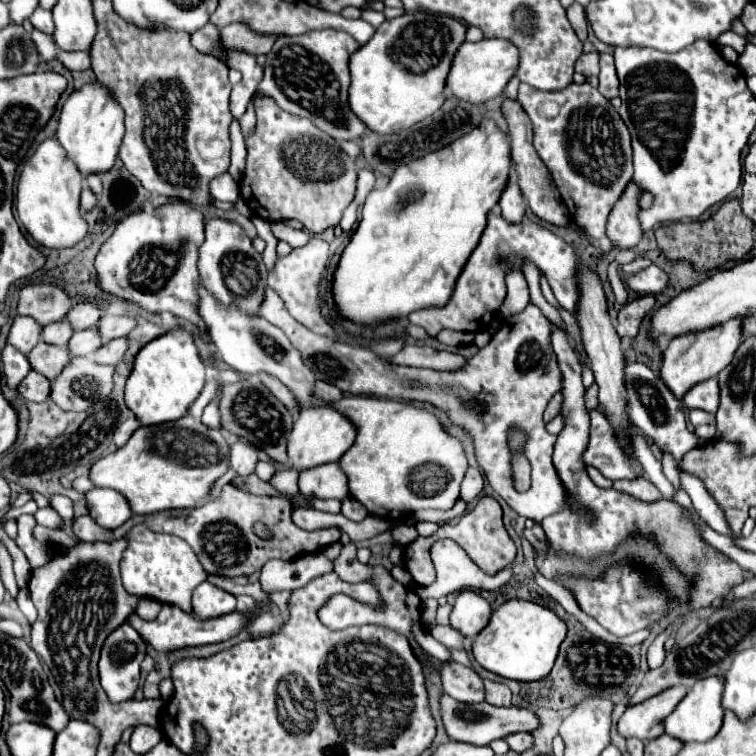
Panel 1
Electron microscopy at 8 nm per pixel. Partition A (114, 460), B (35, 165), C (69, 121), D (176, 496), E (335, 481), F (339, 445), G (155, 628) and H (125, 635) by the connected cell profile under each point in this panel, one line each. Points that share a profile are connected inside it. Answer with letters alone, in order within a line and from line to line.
A D
B
C
E
F
G
H

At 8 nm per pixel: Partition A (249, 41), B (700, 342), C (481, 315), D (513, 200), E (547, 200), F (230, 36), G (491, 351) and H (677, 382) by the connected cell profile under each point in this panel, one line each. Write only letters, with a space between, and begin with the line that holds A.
A F
B H
C
D
E
G

